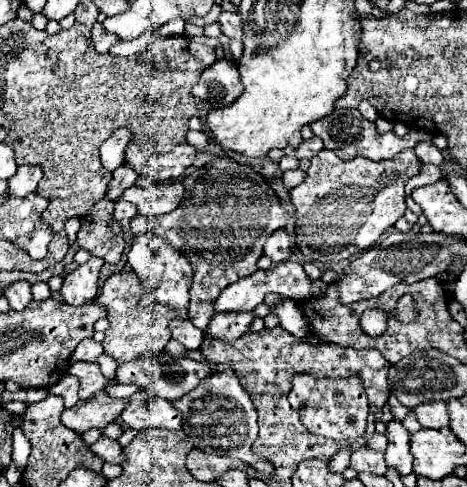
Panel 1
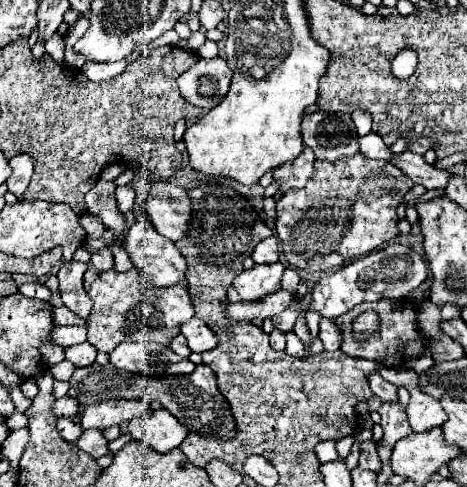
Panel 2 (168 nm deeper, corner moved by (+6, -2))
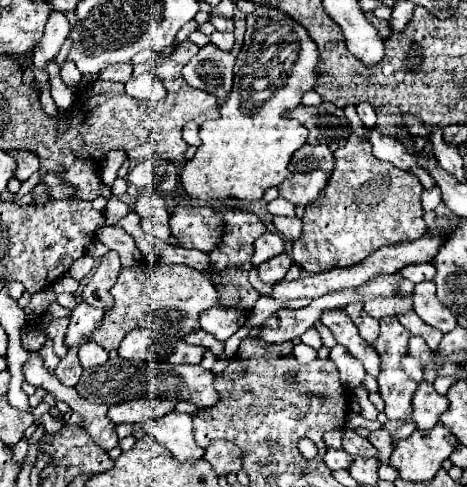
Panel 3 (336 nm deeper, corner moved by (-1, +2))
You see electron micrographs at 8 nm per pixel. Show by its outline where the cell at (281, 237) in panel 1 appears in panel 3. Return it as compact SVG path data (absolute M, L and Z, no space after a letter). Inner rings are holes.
M266 232L262 234L260 238L256 238L254 242L254 254L250 258L252 266L256 268L258 264L266 262L268 258L272 256L278 256L284 252L284 240L278 236L278 234L272 234L272 232Z

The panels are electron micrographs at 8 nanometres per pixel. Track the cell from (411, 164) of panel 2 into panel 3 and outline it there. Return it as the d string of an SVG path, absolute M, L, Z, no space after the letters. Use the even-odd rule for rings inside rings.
M376 128L366 130L366 140L372 144L374 156L380 160L392 162L394 166L404 170L410 170L412 166L420 166L420 162L416 162L416 158L410 152L406 152L400 142L396 142L392 136L384 136Z

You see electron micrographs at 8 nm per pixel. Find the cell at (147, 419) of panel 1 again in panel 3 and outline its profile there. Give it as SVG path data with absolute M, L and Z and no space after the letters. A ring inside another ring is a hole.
M170 412L160 420L150 420L144 424L148 434L152 434L176 460L198 460L204 456L204 448L200 448L194 440L192 416Z

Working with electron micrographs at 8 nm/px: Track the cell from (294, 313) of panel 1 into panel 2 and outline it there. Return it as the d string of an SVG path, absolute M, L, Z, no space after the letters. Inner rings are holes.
M291 330L291 332L285 332L285 338L287 338L287 354L301 358L303 356L303 342L297 338L297 334Z

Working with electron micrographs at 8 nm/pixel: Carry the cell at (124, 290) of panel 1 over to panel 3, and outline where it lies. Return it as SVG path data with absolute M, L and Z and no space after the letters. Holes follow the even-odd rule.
M144 258L132 268L124 268L118 282L112 286L114 308L106 312L100 328L96 330L94 342L102 348L116 350L122 338L134 328L148 328L154 332L174 334L184 338L190 332L200 330L198 316L220 300L210 278L190 266L164 264L158 258Z

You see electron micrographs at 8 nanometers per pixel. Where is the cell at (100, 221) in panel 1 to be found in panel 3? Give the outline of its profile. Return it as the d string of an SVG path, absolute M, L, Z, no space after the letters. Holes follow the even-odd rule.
M108 252L106 256L102 256L102 260L100 260L96 272L94 272L94 276L84 286L82 300L86 304L94 306L94 308L112 310L114 298L110 294L110 288L116 284L120 270L122 270L122 266L120 266L118 252Z

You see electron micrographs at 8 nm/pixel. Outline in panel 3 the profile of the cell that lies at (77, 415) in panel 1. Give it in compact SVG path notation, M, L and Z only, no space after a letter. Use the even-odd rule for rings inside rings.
M140 398L130 400L124 404L116 404L108 410L108 416L114 424L136 424L136 422L148 422L166 416L174 410L178 400L162 400L162 398Z

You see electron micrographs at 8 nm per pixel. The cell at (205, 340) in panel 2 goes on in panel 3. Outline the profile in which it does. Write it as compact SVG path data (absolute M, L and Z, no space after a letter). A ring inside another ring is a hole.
M218 304L200 314L202 330L210 332L220 342L226 342L236 330L240 330L246 324L246 320L248 320L248 314L244 310L218 306Z

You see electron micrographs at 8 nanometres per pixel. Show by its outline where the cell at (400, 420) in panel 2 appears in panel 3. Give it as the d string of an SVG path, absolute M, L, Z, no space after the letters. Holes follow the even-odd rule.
M388 316L380 320L380 336L372 346L380 356L380 374L376 382L378 382L378 392L386 402L384 412L390 420L412 420L412 392L418 388L418 382L406 376L400 362L402 356L408 354L408 340L410 340L410 332L398 322L396 316Z

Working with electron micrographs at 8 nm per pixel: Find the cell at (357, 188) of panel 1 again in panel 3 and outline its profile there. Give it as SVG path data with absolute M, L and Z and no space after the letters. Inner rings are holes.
M354 132L348 136L346 144L334 152L334 158L336 168L326 190L312 208L306 208L302 238L294 242L294 262L312 274L354 266L380 246L416 240L426 232L420 204L424 188L416 176L374 158L370 142Z

